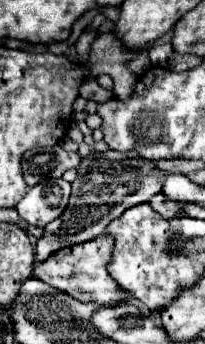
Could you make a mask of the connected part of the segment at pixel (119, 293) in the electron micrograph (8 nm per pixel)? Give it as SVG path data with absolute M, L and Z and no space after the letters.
M102 234L84 244L68 246L60 252L54 252L46 262L36 264L34 276L44 280L46 284L70 294L80 302L94 302L98 306L118 306L132 298L132 294L124 288L118 288L116 280L108 274L108 260L112 258L112 236Z

